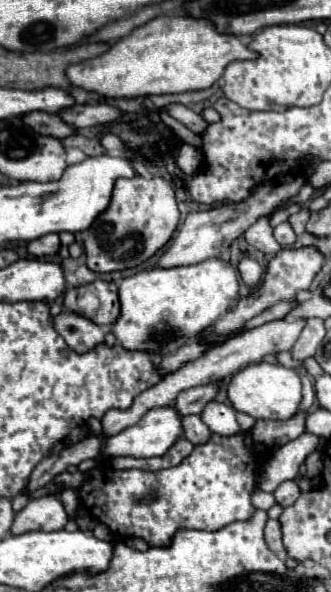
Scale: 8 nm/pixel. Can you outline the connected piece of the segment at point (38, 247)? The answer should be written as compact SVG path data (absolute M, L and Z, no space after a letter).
M49 233L45 237L39 237L35 241L29 243L29 253L35 257L47 257L47 255L55 255L59 251L61 243L59 243L59 235L57 233Z

